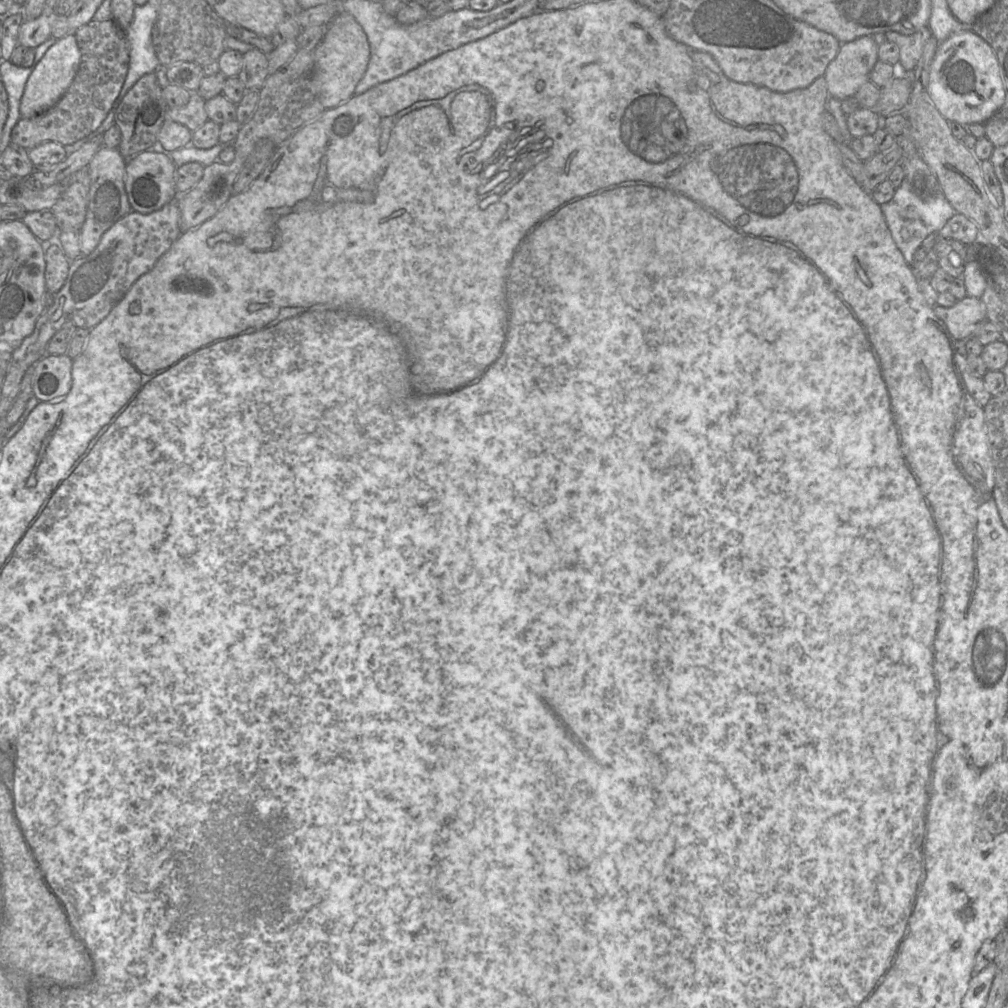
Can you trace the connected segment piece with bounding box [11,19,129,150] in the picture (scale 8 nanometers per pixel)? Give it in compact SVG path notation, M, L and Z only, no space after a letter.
M92 19L90 22L88 22L86 25L82 26L75 32L75 38L76 38L77 45L81 53L81 61L80 61L78 71L73 81L71 82L69 88L67 89L65 94L61 97L61 99L47 111L31 118L20 118L11 132L12 144L25 148L26 150L30 150L44 142L49 142L49 141L57 142L63 146L73 144L81 140L82 138L86 137L87 135L89 135L95 129L97 129L100 126L100 124L103 122L103 120L106 118L109 111L111 110L114 101L117 99L122 89L122 86L126 79L128 68L129 68L129 43L127 40L126 32L122 30L113 20L99 22L99 21L95 21L94 19Z

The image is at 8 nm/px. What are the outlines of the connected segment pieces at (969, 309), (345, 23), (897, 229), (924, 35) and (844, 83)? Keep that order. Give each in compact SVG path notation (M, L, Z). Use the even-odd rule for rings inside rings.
M966 296L952 307L933 307L936 317L943 321L954 341L966 341L986 322L987 311L980 298Z
M343 11L326 26L323 38L313 51L314 68L311 75L311 91L326 109L349 100L364 76L370 60L368 38L355 18Z
M906 180L895 189L889 202L878 206L896 246L908 264L912 263L914 253L921 247L924 239L931 233L937 233L957 213L943 193L933 200L922 200L911 190Z
M925 27L911 35L903 35L895 31L889 31L885 34L885 40L899 47L899 69L904 72L911 72L917 66L926 42L931 36L931 30Z
M872 36L841 44L836 58L824 73L830 98L843 100L854 97L859 88L870 80L870 73L878 61L878 48Z

